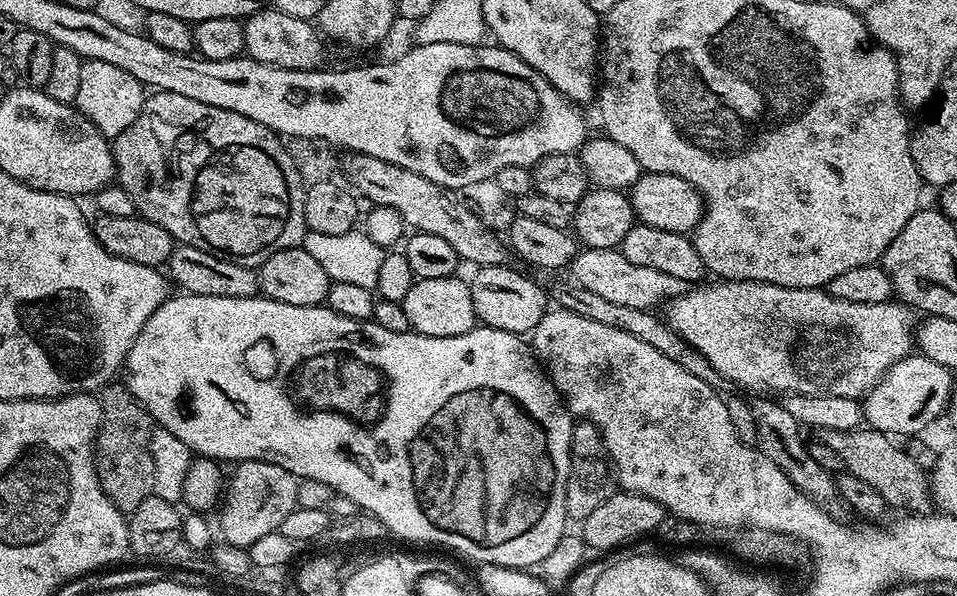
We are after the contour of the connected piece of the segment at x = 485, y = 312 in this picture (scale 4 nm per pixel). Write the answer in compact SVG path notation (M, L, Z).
M507 263L495 264L489 268L475 269L476 277L470 280L470 298L474 300L474 314L485 328L506 330L517 334L531 333L550 308L550 296L543 292L530 277Z

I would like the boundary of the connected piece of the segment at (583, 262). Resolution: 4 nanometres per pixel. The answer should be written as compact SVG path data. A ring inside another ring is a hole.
M584 248L577 251L570 265L571 279L578 286L586 286L590 294L598 294L621 306L634 306L634 310L656 310L665 302L681 296L686 290L685 281L670 278L662 270L650 270L650 266L634 266L626 262L624 255L614 248Z

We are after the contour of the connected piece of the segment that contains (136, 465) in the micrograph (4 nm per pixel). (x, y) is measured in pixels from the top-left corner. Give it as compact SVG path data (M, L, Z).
M112 382L99 393L102 418L100 429L96 432L96 473L105 494L118 506L118 510L131 514L146 502L148 496L153 495L154 486L154 454L150 454L150 438L154 421L150 413L130 394L123 382Z

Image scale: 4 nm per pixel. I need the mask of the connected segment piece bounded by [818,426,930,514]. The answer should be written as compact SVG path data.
M859 426L852 431L826 429L818 436L819 443L830 446L845 462L846 472L869 483L882 496L888 506L924 514L930 508L930 480L926 472L915 464L903 447L886 432L876 432L870 427Z

